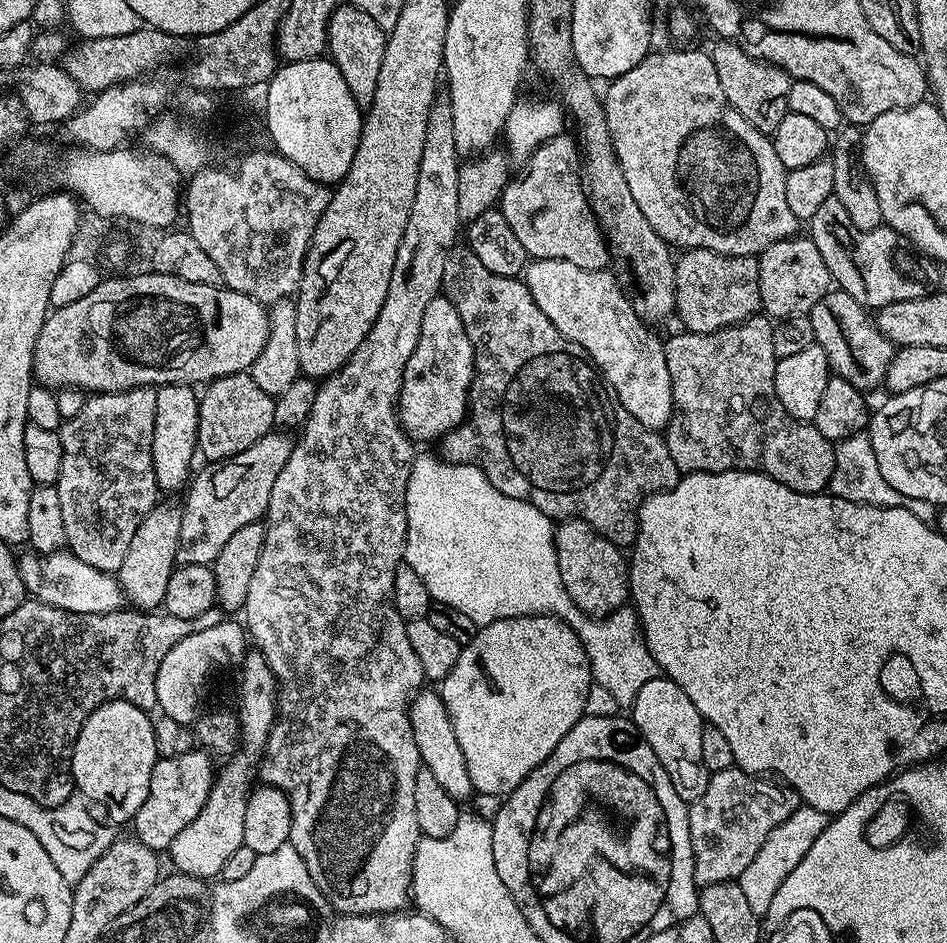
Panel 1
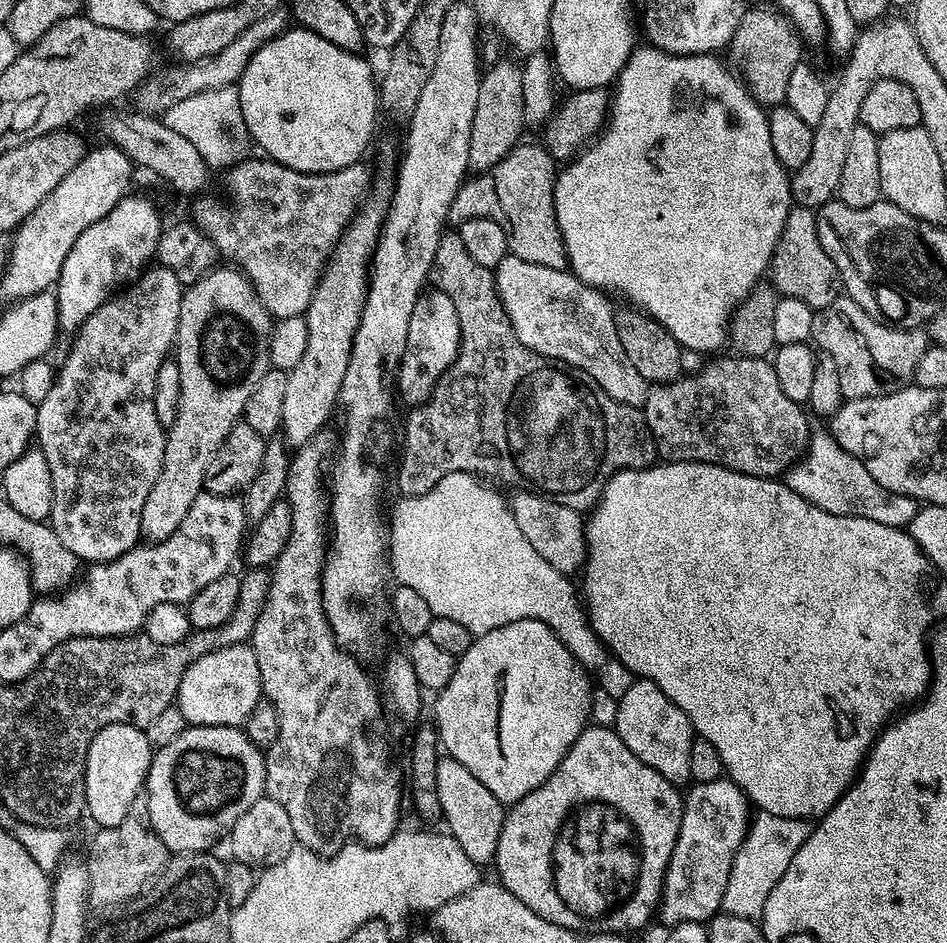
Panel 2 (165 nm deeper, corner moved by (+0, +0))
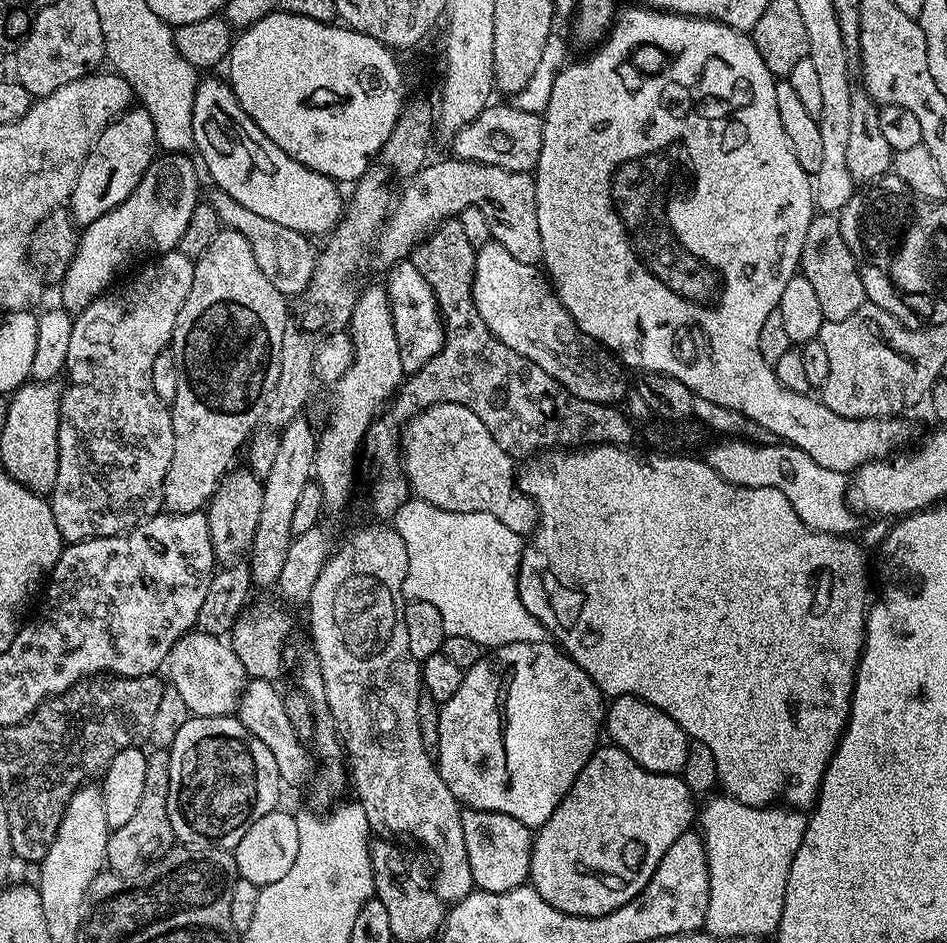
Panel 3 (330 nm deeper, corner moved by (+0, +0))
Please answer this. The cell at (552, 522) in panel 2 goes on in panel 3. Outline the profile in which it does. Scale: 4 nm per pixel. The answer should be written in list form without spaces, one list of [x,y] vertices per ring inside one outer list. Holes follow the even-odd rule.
[[[431,404],[429,408],[417,412],[414,419],[407,421],[403,428],[404,433],[400,436],[400,452],[404,455],[402,475],[408,482],[409,493],[415,499],[428,502],[430,506],[438,506],[442,510],[450,510],[451,512],[485,512],[486,514],[494,514],[494,518],[498,518],[498,522],[510,526],[510,530],[514,530],[521,538],[527,537],[536,531],[536,526],[540,523],[540,512],[536,508],[536,501],[527,492],[520,489],[517,461],[506,450],[502,450],[502,446],[498,446],[498,442],[494,442],[494,434],[490,434],[490,430],[486,430],[486,422],[482,422],[482,418],[478,418],[478,414],[474,414],[474,410],[470,410],[461,404]]]

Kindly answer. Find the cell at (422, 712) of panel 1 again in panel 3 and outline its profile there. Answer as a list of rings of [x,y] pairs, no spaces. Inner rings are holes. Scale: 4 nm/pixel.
[[[465,807],[461,811],[462,838],[466,838],[466,858],[470,858],[472,883],[482,892],[509,892],[528,880],[532,857],[533,829],[510,818],[510,814],[479,812]]]

